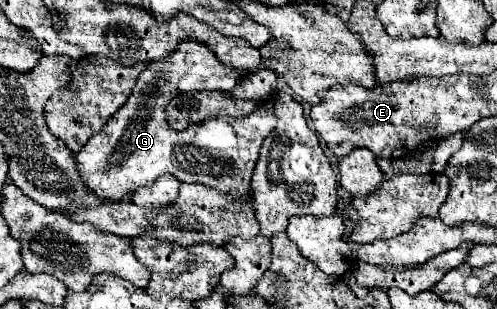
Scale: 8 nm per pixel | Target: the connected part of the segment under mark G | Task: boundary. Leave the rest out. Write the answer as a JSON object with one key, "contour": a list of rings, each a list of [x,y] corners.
{"contour":[[[194,40],[182,42],[172,56],[150,62],[138,76],[128,102],[76,154],[78,172],[86,188],[94,190],[100,198],[124,200],[132,188],[148,186],[162,174],[172,174],[180,182],[208,184],[232,196],[248,194],[258,150],[276,126],[276,114],[270,100],[256,104],[254,112],[248,116],[212,117],[180,132],[166,124],[165,115],[171,97],[191,91],[230,91],[239,78],[235,68],[220,64],[204,44]]]}

